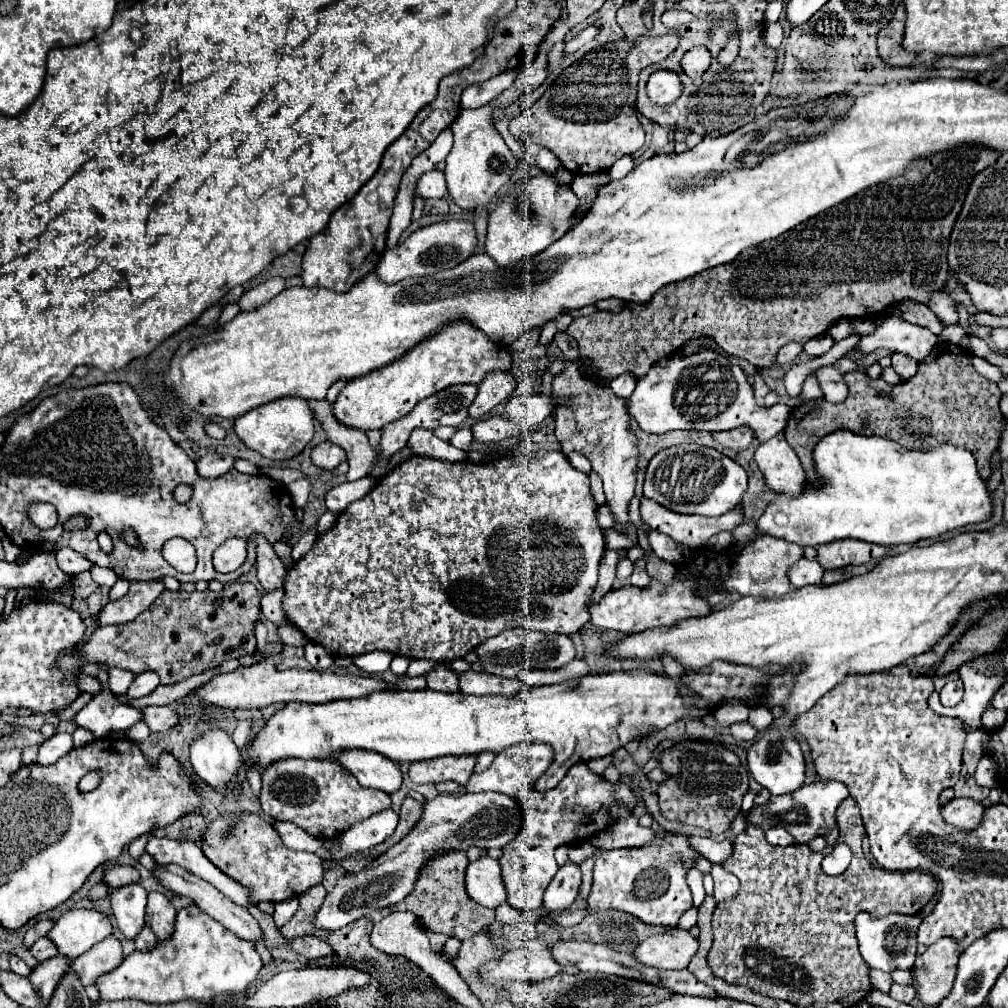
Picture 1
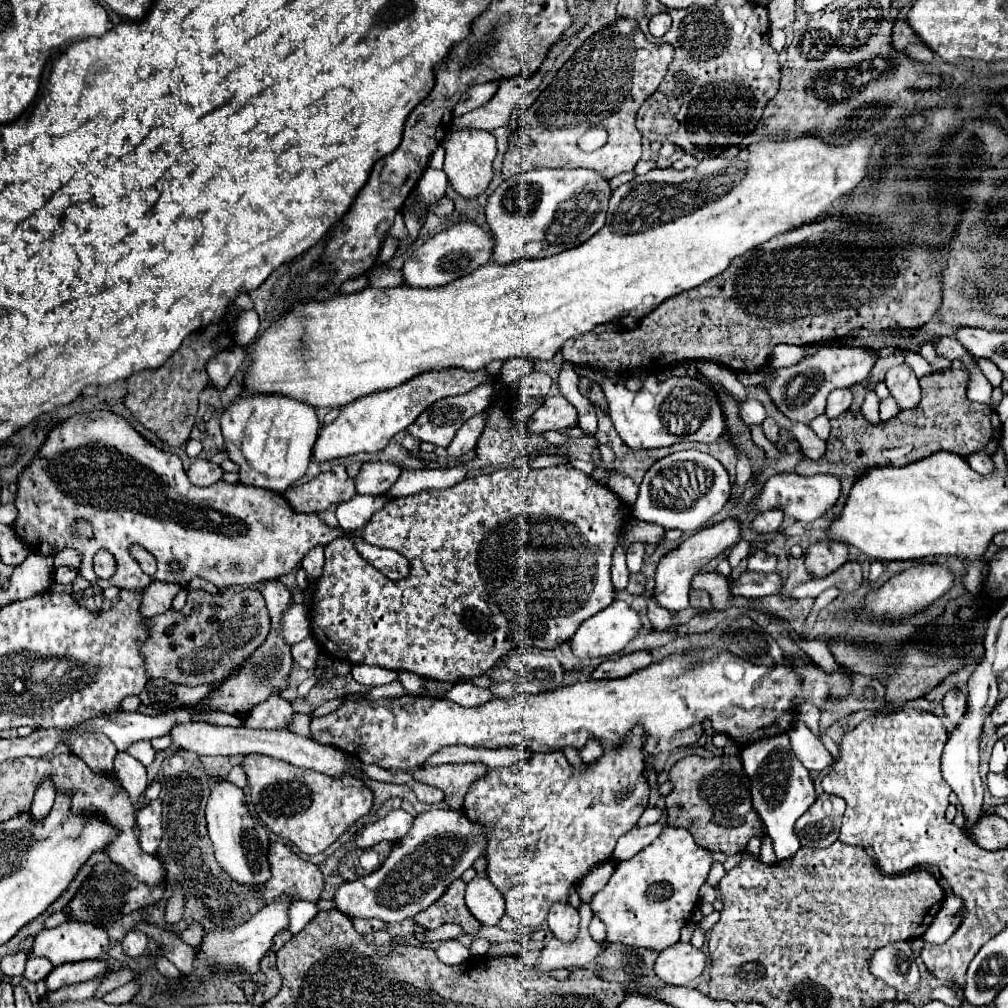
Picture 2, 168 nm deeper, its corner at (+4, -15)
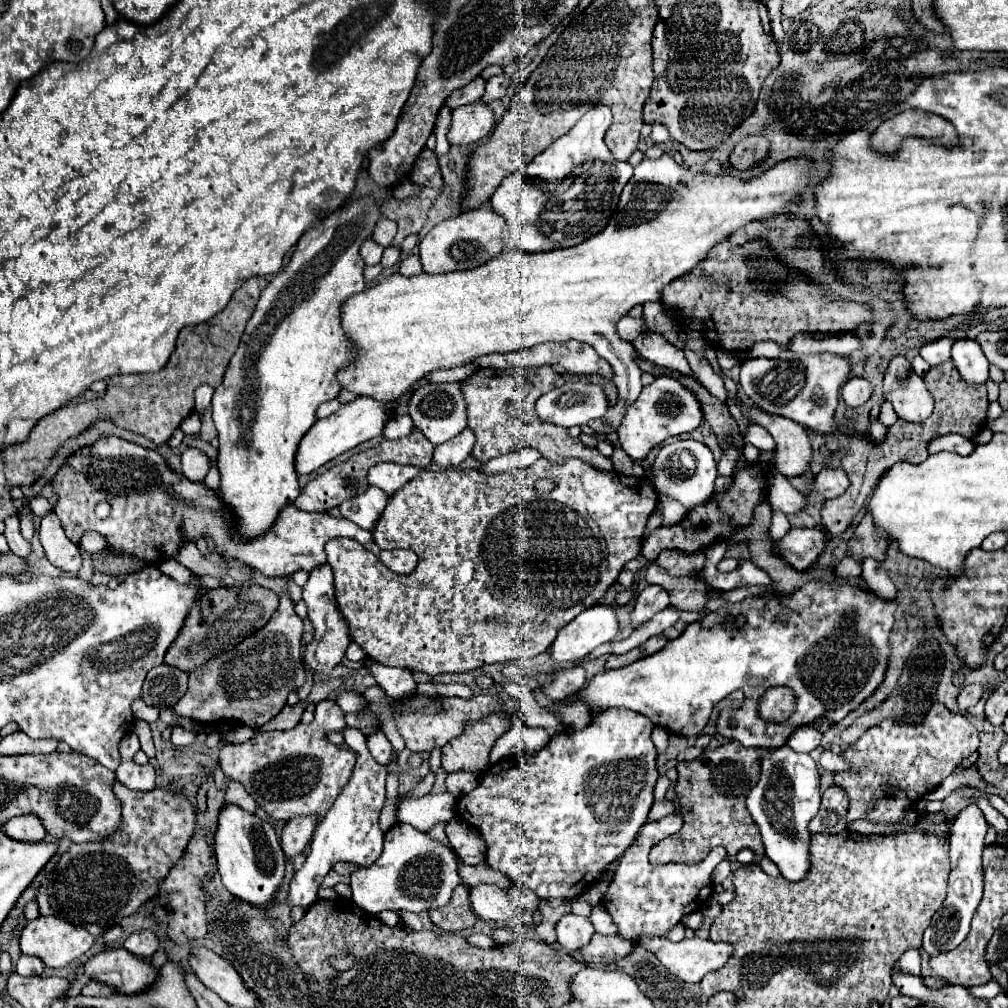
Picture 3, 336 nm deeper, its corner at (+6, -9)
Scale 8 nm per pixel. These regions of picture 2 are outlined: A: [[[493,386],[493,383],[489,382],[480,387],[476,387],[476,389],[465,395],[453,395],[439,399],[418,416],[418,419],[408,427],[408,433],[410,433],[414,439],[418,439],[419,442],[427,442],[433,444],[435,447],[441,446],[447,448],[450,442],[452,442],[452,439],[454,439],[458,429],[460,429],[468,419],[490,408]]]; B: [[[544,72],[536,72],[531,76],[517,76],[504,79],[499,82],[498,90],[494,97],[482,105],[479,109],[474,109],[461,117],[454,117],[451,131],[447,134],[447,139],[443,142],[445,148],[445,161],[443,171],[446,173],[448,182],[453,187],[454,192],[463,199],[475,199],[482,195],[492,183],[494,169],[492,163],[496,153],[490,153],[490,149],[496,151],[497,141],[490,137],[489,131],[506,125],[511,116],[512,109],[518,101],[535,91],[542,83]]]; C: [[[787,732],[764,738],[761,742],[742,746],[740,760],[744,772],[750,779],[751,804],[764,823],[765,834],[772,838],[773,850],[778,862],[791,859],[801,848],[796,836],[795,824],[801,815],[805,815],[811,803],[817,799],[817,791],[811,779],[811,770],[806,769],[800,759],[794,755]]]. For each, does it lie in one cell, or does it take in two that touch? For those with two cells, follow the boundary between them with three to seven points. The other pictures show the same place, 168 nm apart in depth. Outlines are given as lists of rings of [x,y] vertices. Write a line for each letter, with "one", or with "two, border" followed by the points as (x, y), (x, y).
A: one
B: two, border (451, 131), (457, 131), (465, 127), (488, 131)
C: one

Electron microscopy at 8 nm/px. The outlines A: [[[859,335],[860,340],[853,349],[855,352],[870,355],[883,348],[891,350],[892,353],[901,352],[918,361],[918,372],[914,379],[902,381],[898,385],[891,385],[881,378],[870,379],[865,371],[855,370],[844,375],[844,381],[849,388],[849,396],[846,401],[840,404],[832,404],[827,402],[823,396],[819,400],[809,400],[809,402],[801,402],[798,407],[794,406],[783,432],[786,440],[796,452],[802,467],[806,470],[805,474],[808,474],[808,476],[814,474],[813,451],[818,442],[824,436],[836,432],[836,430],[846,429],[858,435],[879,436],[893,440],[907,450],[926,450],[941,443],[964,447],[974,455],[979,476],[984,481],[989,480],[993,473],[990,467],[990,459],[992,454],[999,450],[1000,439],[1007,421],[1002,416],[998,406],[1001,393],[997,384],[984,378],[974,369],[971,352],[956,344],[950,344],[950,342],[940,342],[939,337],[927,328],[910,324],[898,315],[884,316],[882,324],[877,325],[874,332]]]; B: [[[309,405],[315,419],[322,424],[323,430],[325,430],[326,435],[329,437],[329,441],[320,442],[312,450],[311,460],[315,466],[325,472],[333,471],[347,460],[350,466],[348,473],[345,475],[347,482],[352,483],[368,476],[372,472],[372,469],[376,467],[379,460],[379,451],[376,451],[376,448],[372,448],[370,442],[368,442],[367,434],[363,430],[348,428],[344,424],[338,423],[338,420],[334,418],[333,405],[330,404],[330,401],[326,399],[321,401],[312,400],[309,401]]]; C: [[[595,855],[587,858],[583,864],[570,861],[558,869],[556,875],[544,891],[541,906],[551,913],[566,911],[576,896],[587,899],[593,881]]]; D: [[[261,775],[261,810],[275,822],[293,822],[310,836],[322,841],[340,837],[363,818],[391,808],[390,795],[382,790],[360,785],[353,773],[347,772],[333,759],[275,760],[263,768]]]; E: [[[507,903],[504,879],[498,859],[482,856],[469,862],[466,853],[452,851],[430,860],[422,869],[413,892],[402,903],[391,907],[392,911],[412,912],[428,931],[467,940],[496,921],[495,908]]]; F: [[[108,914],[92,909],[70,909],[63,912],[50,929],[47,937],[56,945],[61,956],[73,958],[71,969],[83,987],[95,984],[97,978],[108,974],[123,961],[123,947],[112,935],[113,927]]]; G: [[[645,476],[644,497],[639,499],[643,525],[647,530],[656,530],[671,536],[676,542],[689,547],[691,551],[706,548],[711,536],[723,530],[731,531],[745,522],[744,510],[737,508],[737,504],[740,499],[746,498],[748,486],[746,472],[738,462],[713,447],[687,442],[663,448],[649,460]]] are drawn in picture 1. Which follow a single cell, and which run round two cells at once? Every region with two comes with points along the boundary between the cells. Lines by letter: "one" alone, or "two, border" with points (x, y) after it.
A: two, border (938, 340), (929, 352), (919, 363)
B: two, border (328, 441), (339, 445), (345, 451), (347, 459)
C: two, border (579, 865), (580, 880), (579, 894)
D: one
E: two, border (469, 862), (465, 870), (465, 890), (476, 902), (494, 909)
F: two, border (111, 935), (96, 942), (73, 959)
G: two, border (644, 497), (649, 497), (673, 511), (703, 516), (722, 515), (736, 507)

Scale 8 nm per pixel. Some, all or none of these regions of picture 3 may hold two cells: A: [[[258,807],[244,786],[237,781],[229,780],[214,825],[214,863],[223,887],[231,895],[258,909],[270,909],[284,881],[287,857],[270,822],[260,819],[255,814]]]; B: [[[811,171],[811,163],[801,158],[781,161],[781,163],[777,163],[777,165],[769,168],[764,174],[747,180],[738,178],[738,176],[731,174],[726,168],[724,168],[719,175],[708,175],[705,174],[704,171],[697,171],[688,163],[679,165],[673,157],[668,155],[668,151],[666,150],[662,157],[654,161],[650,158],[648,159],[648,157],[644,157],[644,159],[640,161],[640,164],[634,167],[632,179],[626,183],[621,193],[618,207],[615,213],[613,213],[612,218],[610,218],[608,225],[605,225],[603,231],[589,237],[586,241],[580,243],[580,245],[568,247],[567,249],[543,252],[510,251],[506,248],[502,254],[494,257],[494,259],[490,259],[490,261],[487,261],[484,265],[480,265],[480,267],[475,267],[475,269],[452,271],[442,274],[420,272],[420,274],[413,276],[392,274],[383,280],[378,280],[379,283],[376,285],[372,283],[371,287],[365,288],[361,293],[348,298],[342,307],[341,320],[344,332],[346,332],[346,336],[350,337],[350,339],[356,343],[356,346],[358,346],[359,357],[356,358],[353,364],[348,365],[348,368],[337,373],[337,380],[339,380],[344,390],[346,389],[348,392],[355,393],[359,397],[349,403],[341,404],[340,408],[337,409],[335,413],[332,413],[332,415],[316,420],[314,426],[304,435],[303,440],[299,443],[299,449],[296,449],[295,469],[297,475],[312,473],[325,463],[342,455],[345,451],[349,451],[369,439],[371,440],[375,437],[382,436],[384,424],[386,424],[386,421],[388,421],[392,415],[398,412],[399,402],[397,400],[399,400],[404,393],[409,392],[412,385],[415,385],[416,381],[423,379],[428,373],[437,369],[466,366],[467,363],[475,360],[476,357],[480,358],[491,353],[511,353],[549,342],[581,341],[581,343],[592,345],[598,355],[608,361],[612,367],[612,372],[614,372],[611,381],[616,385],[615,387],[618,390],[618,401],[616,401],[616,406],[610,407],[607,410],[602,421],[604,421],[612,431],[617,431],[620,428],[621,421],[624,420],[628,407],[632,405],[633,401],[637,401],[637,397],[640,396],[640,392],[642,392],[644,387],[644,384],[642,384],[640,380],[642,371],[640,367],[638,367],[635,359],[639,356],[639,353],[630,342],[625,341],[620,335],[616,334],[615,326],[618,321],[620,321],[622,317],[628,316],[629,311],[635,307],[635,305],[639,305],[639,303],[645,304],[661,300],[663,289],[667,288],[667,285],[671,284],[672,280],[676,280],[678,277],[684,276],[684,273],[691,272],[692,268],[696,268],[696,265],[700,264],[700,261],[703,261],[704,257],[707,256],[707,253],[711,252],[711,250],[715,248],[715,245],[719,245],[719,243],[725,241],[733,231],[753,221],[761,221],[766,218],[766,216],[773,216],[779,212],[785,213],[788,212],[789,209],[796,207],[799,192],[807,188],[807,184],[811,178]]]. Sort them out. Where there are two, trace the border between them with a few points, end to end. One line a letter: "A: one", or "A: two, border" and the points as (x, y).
A: two, border (222, 807), (226, 804), (235, 804), (244, 811), (254, 814)
B: two, border (359, 396), (374, 397), (383, 402), (397, 401)

